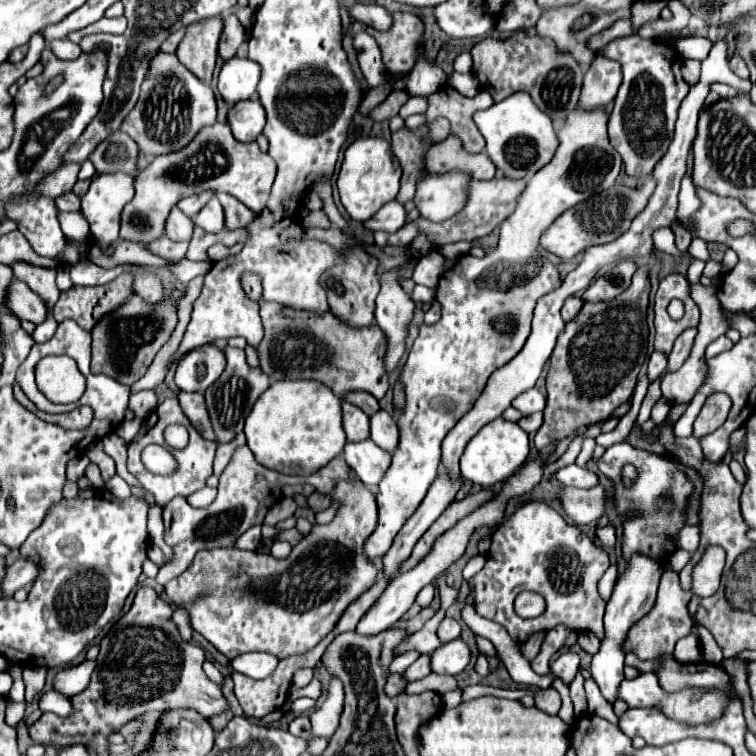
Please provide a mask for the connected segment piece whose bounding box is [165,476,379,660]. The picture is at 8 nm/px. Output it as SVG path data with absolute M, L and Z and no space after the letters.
M337 480L331 498L339 502L337 514L329 524L315 524L307 536L293 546L287 558L273 558L269 554L245 552L237 548L203 550L195 556L195 562L179 578L165 586L165 594L171 604L185 608L191 626L205 640L209 640L221 654L233 660L245 652L269 652L277 658L301 656L315 648L339 622L345 608L367 592L377 580L377 566L365 554L365 540L377 528L377 502L375 496L357 480Z

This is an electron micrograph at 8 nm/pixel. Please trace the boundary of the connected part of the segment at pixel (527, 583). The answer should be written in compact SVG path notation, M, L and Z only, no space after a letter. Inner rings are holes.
M529 502L521 506L491 538L491 548L487 552L487 562L481 572L477 572L471 578L471 584L475 588L475 610L479 616L499 622L509 636L515 642L525 642L533 632L539 630L549 630L551 626L557 624L567 624L575 626L577 630L593 630L603 636L603 612L605 612L605 602L597 594L597 582L609 568L609 556L603 548L595 546L593 540L583 534L577 526L567 524L563 516L559 516L551 506L543 502ZM523 590L537 590L545 602L547 608L541 616L523 620L515 614L513 610L513 600L519 592Z

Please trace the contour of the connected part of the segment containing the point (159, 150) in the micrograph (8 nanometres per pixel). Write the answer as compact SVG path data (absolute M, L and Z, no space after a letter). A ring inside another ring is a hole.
M159 50L149 62L149 70L141 86L141 96L135 108L123 120L121 130L129 134L145 154L167 154L187 146L193 140L195 132L199 132L199 128L215 122L215 114L217 114L217 106L215 106L215 96L211 86L199 80L193 72L189 72L177 60L175 54L167 54ZM153 90L155 90L155 138L151 130Z

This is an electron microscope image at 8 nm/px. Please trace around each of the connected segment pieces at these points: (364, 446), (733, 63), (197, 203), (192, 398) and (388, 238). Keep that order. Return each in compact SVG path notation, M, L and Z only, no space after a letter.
M371 440L349 442L345 446L343 454L345 454L345 462L351 466L351 470L369 488L375 488L381 482L381 478L385 476L389 464L391 464L391 454L383 452Z
M733 54L733 56L731 56L731 60L729 60L729 66L731 66L731 70L733 70L737 76L741 76L741 78L749 78L747 64L743 62L743 58L741 58L739 54Z
M203 192L203 194L197 194L197 196L189 196L189 198L183 198L183 200L179 200L179 210L185 214L185 216L189 216L189 218L193 218L207 202L209 202L209 198L211 198L213 194L211 192Z
M179 392L177 398L179 398L179 402L181 402L183 412L189 416L191 424L197 428L197 432L199 432L205 440L215 440L215 442L217 442L217 436L215 436L215 432L213 432L211 418L209 418L209 412L207 412L205 396L203 396L201 392L193 392L193 394Z
M501 178L501 180L487 180L487 182L469 182L469 194L467 194L467 202L463 206L461 212L457 212L455 216L443 220L443 222L431 222L423 216L419 216L413 222L407 222L401 230L397 230L395 234L389 232L375 232L375 246L383 248L383 246L409 246L417 234L425 234L427 240L435 246L443 246L449 242L459 242L459 240L467 240L473 242L481 236L487 236L493 228L497 228L513 210L517 204L517 196L523 192L525 182L523 180L511 180L511 178Z

